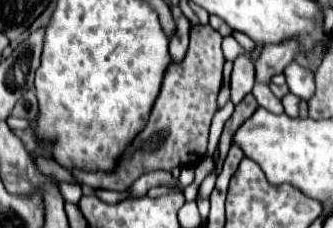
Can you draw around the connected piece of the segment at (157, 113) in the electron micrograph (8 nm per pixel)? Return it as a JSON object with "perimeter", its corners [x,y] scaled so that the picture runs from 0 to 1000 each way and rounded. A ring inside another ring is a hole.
{"perimeter":[[[571,105],[571,202],[541,272],[511,272],[492,325],[486,395],[456,474],[438,561],[402,605],[378,675],[366,675],[348,754],[246,754],[216,746],[234,798],[276,825],[318,833],[384,833],[426,763],[462,746],[517,746],[547,728],[595,719],[625,640],[625,561],[637,509],[655,482],[649,430],[667,377],[673,237],[661,211],[667,158],[613,105]]]}

